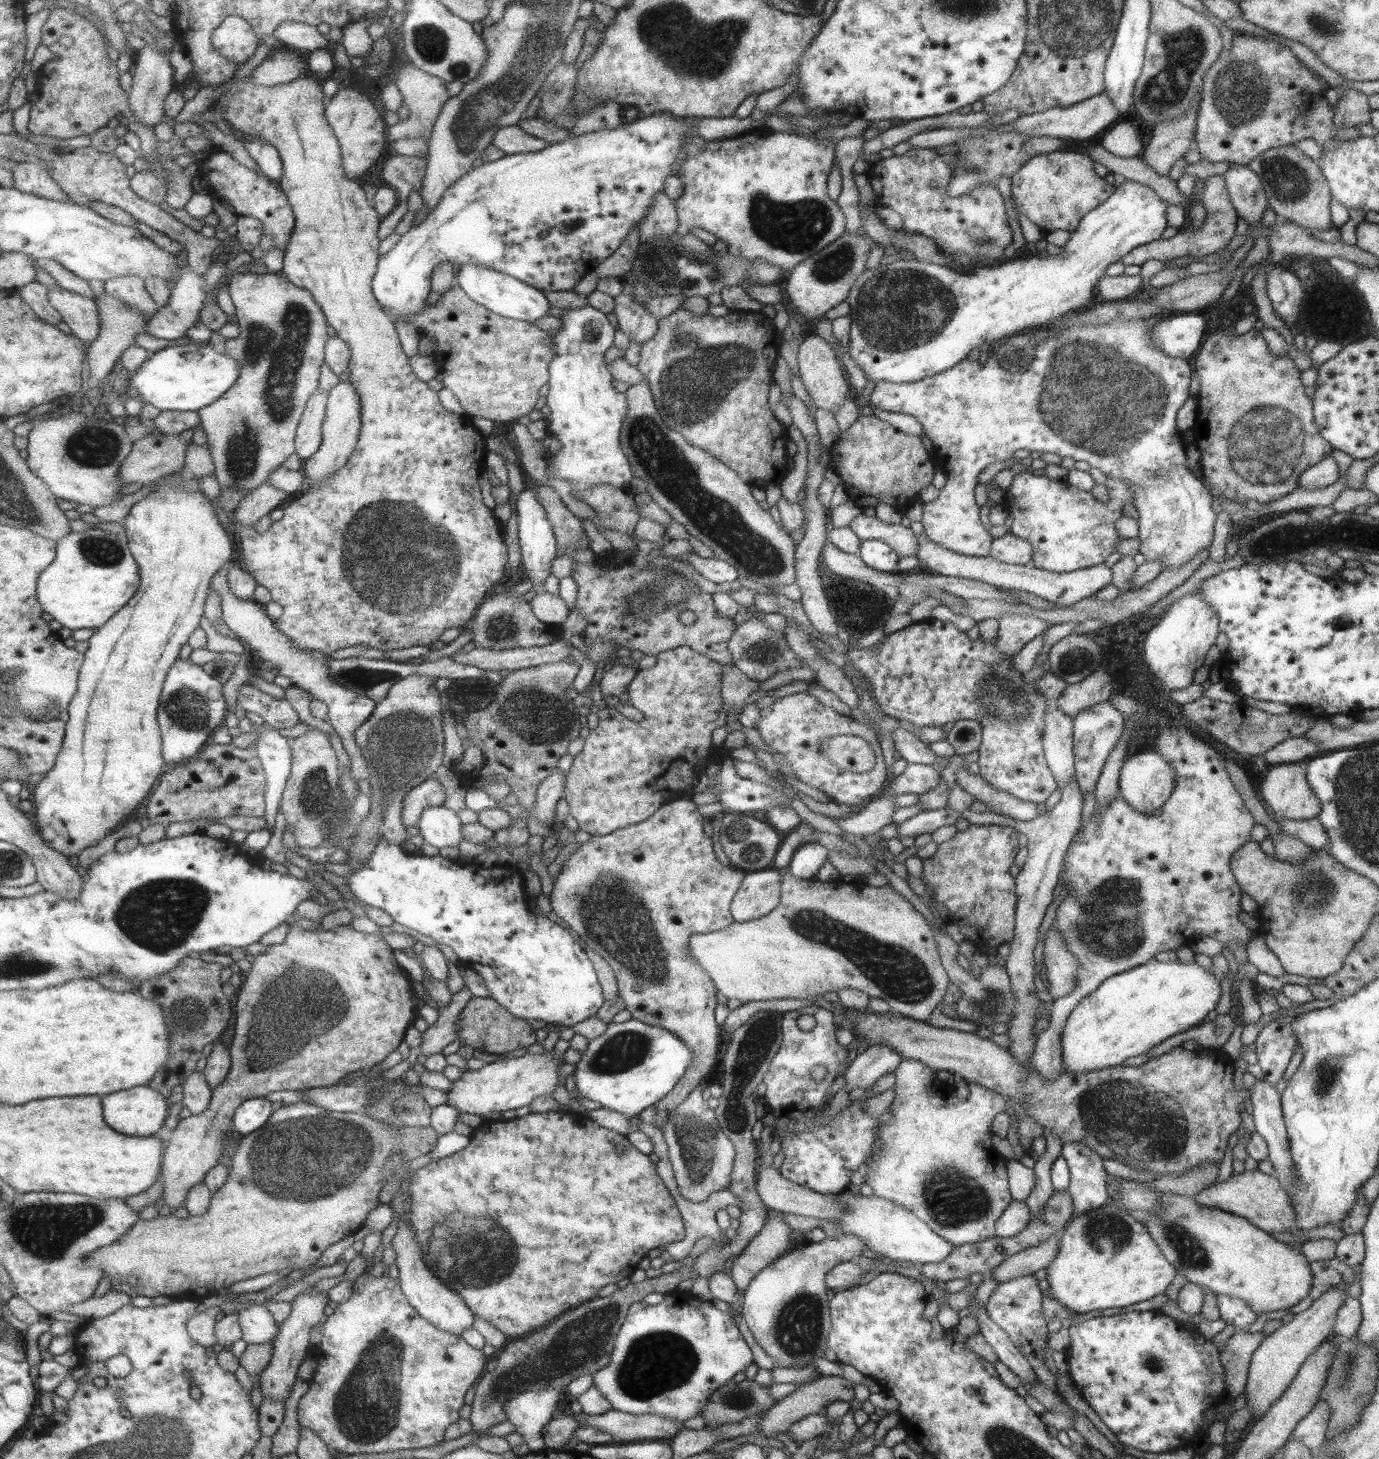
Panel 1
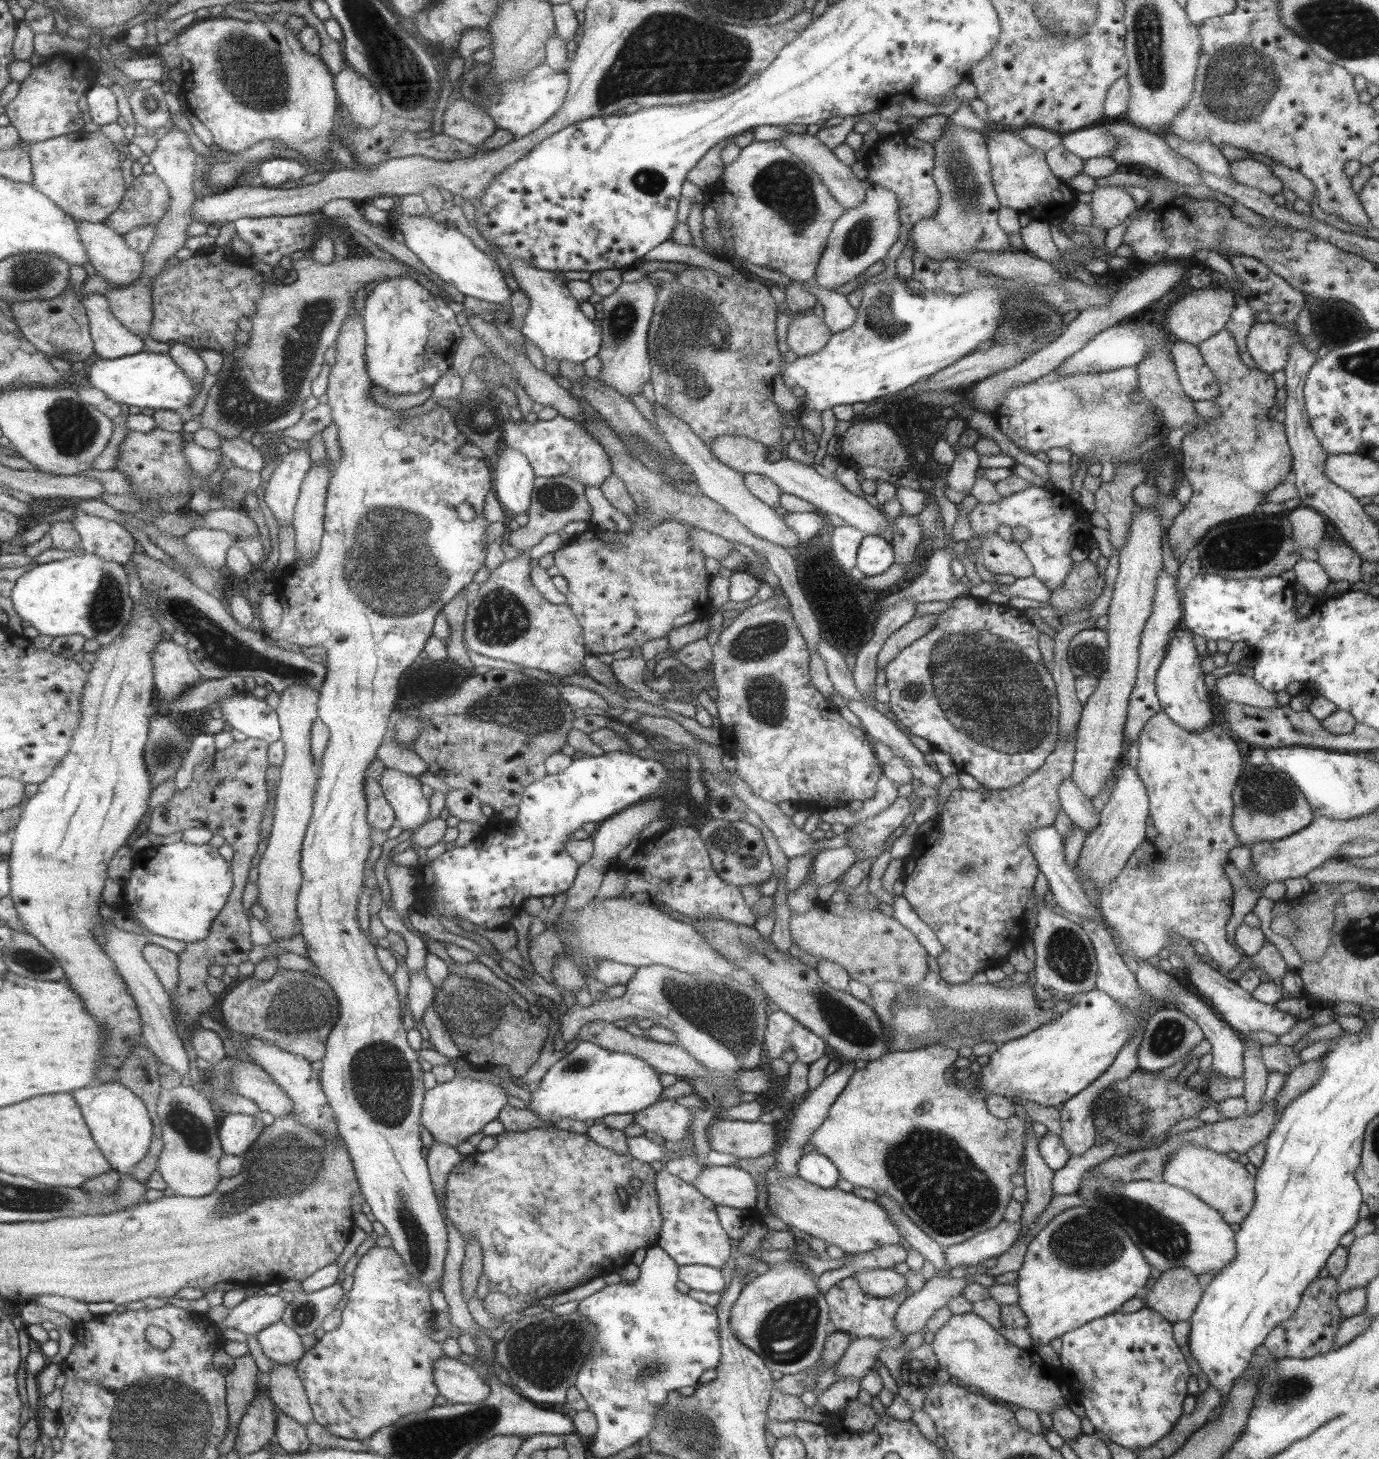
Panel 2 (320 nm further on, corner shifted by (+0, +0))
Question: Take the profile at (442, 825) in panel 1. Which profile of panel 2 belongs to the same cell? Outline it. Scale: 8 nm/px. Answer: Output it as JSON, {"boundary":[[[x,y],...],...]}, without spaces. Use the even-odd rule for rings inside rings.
{"boundary":[[[386,768],[378,776],[381,787],[385,790],[387,800],[397,813],[397,820],[403,829],[413,829],[413,832],[423,826],[423,821],[429,816],[429,799],[421,790],[419,777],[405,774],[401,770]]]}

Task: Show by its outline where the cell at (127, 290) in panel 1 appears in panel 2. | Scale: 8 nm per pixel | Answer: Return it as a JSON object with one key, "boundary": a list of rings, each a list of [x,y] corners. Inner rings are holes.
{"boundary":[[[79,221],[79,235],[83,241],[83,247],[88,254],[88,262],[101,275],[105,275],[114,286],[129,284],[144,274],[145,256],[136,250],[131,250],[123,235],[109,228],[104,223]]]}

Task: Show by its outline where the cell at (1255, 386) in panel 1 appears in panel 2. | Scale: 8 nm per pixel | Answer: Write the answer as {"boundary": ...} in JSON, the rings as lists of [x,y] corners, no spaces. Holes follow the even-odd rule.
{"boundary":[[[1225,328],[1196,345],[1205,364],[1217,379],[1219,394],[1213,398],[1213,402],[1220,407],[1221,417],[1206,419],[1199,428],[1195,428],[1191,434],[1181,438],[1179,468],[1181,475],[1188,480],[1192,495],[1165,530],[1168,547],[1179,565],[1185,560],[1185,556],[1189,554],[1189,550],[1195,546],[1197,540],[1215,524],[1257,511],[1261,502],[1264,502],[1266,494],[1284,480],[1287,472],[1290,471],[1292,461],[1284,426],[1272,419],[1274,394],[1277,388],[1271,374],[1258,368],[1248,369],[1243,365],[1237,354],[1232,334]]]}

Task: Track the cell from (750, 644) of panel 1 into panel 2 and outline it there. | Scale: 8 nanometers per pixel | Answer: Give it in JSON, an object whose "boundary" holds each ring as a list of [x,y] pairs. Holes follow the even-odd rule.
{"boundary":[[[771,598],[743,609],[739,615],[733,616],[731,623],[722,630],[711,651],[711,665],[713,666],[711,674],[713,675],[713,687],[717,691],[715,701],[719,715],[717,719],[720,722],[719,731],[721,732],[722,744],[727,749],[727,753],[736,760],[735,775],[749,786],[753,795],[760,796],[763,800],[776,805],[779,802],[801,801],[803,804],[808,804],[812,809],[823,809],[835,807],[839,802],[867,800],[875,794],[876,784],[882,776],[882,765],[874,753],[873,742],[863,729],[847,724],[839,715],[837,708],[834,708],[830,701],[825,700],[811,684],[808,674],[809,651],[789,609],[776,605]]]}

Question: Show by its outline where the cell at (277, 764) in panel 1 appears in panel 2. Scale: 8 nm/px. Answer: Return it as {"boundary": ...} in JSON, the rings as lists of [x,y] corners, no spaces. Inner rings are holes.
{"boundary":[[[235,694],[218,702],[222,718],[229,728],[244,733],[247,737],[262,738],[270,743],[282,738],[282,726],[276,710],[265,700],[250,694]]]}

